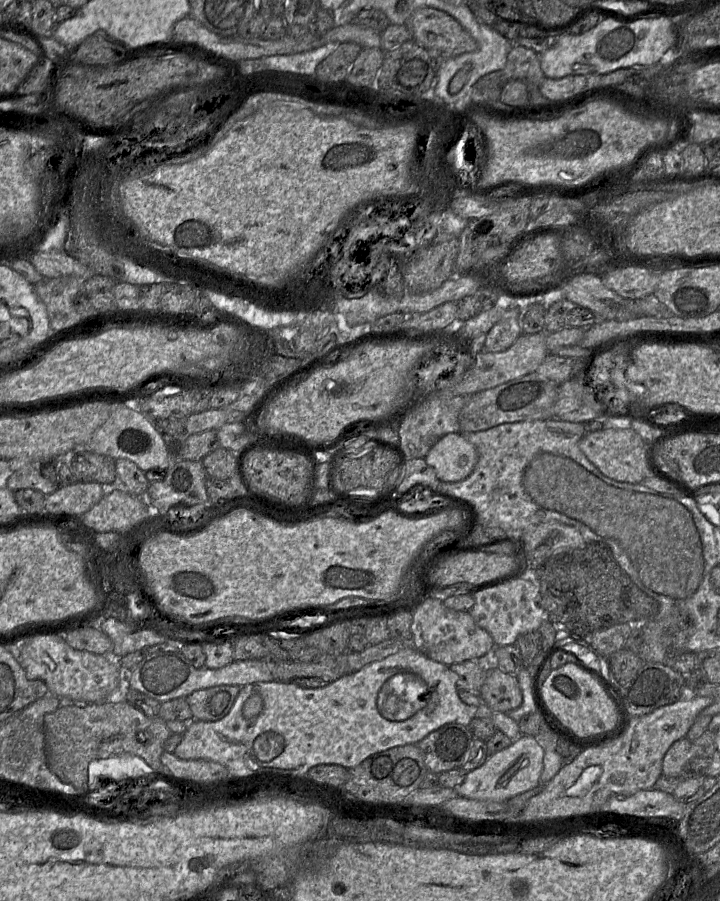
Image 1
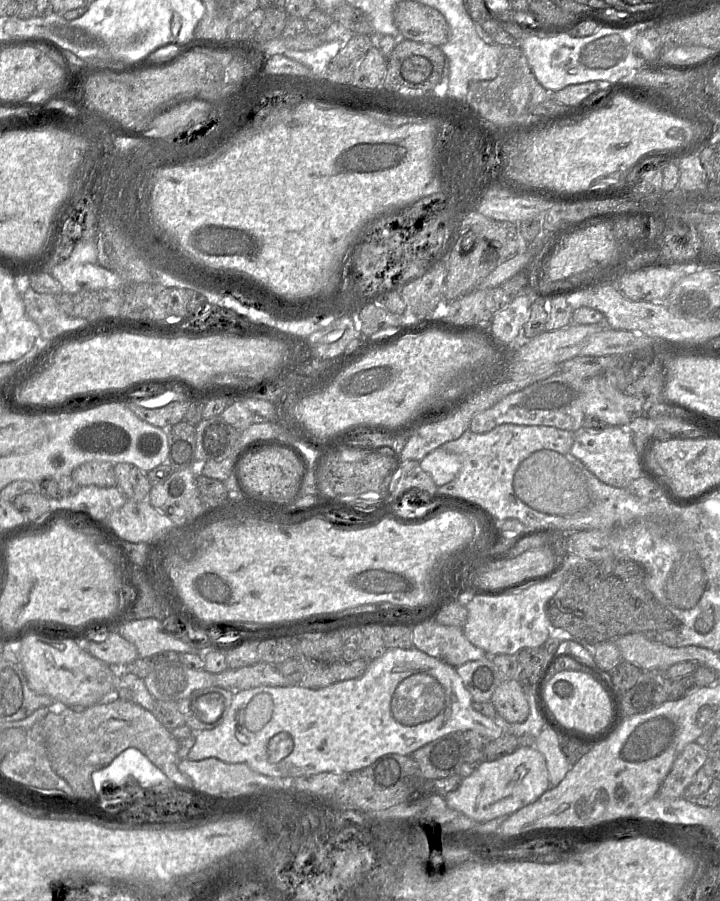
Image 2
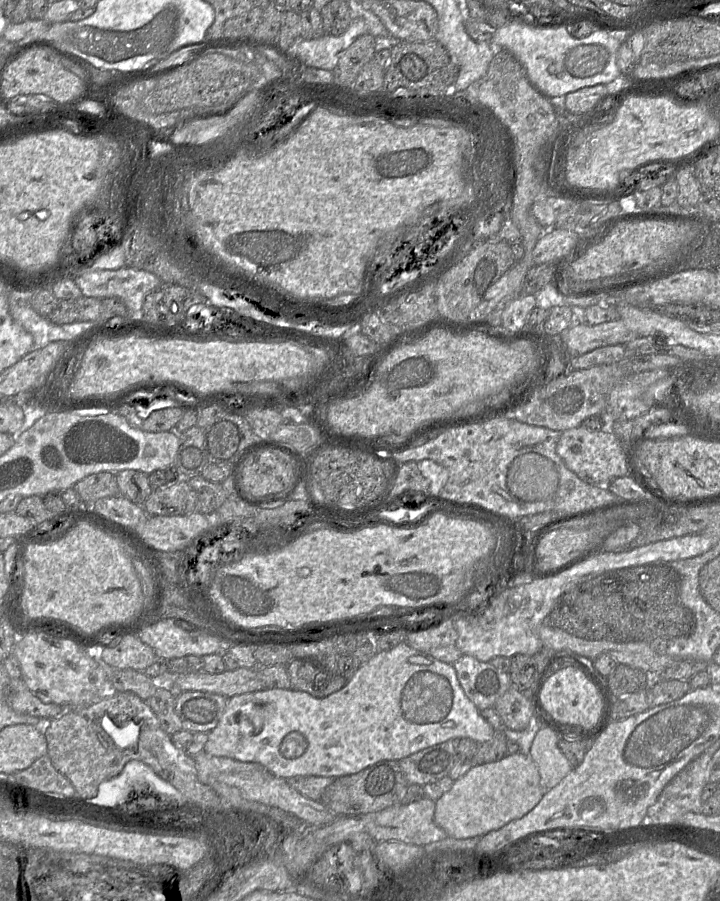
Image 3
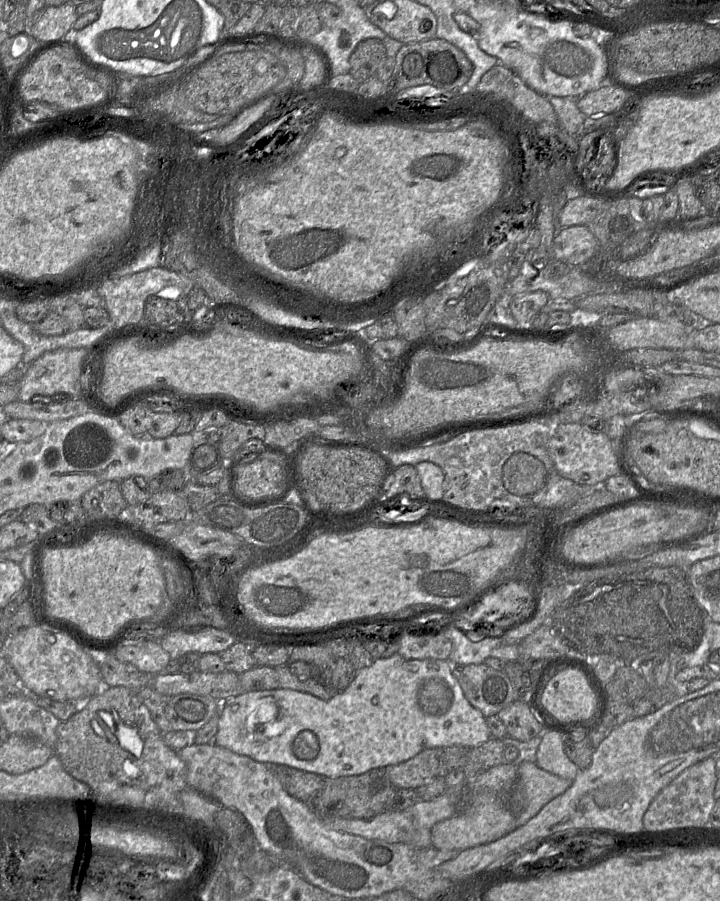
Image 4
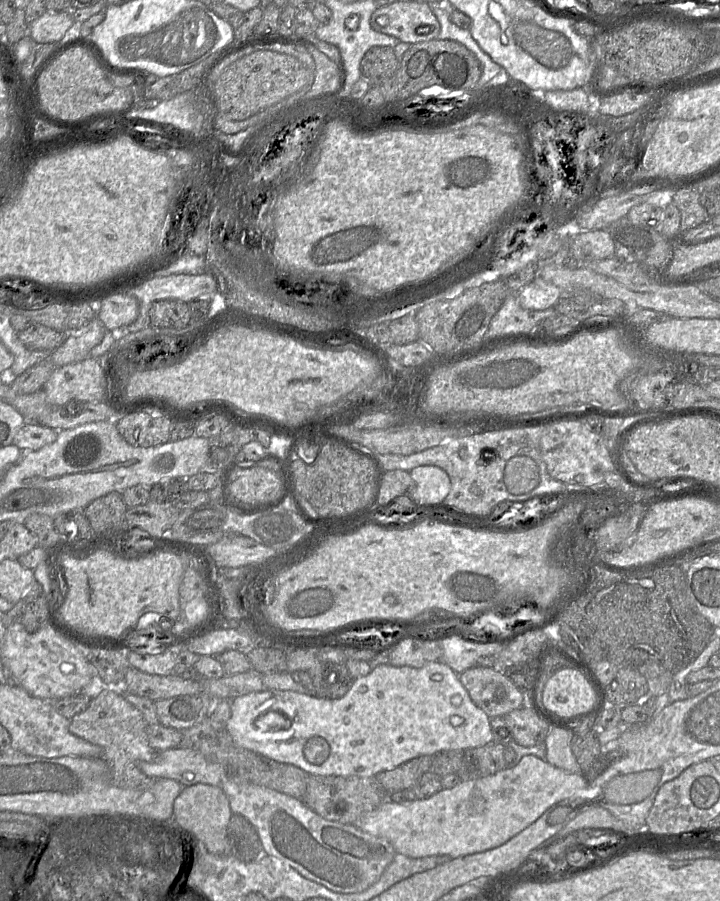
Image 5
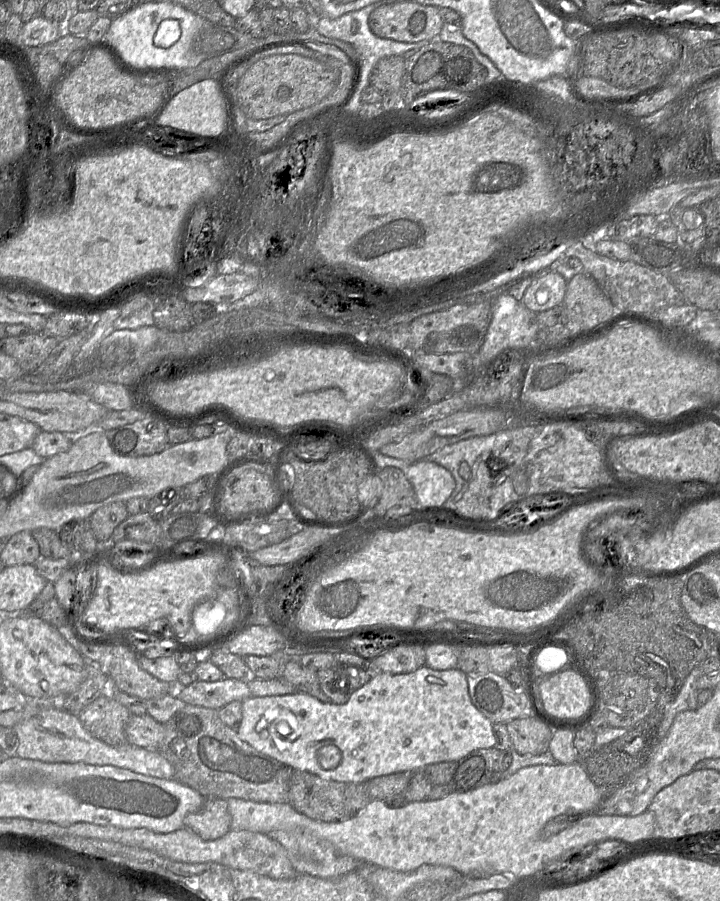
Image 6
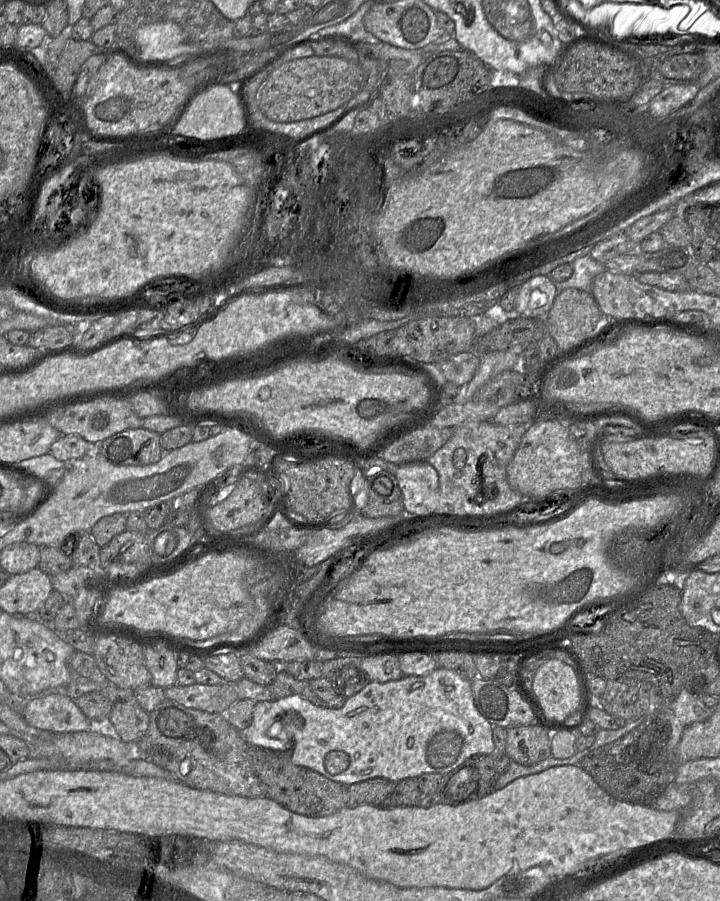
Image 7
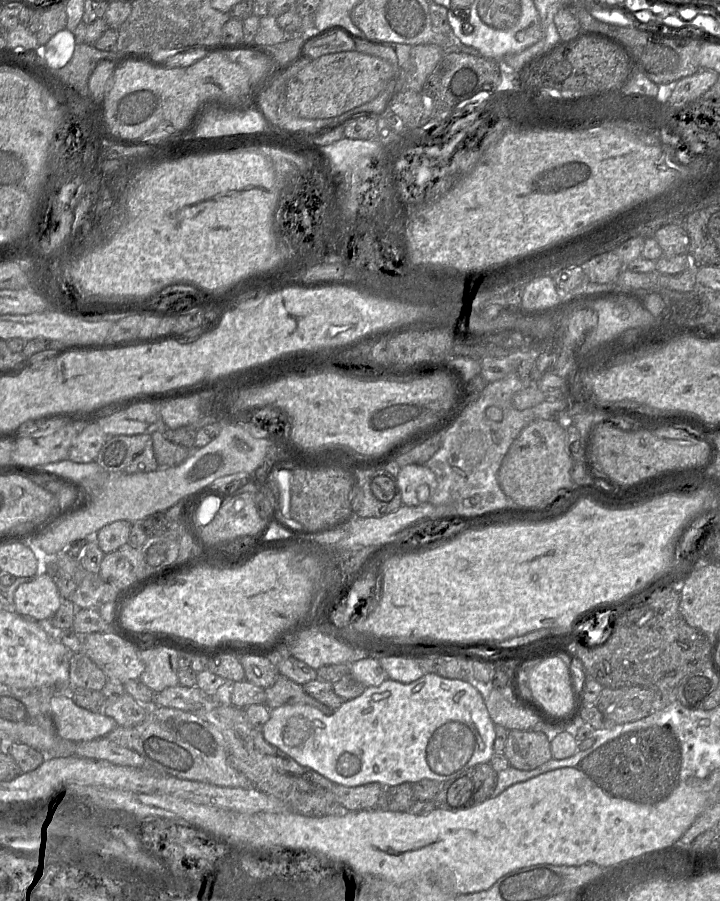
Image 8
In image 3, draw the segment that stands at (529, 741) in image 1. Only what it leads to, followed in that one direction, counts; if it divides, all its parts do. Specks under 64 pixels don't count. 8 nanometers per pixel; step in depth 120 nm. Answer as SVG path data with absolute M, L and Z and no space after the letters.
M517 752L499 761L475 765L455 780L453 787L436 801L434 821L455 839L484 836L526 815L547 791L542 788L538 767L531 756Z

